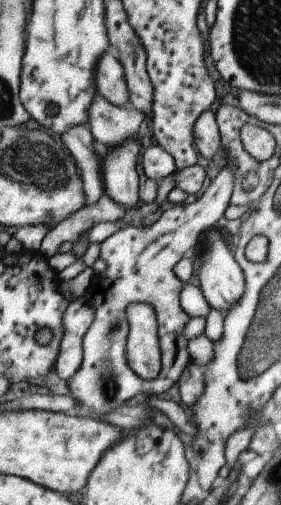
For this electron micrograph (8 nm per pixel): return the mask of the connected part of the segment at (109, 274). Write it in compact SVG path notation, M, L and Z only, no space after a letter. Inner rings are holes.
M225 165L214 177L206 190L192 203L173 204L169 209L152 218L148 227L126 226L125 228L106 237L99 243L99 258L106 263L103 275L95 276L90 282L86 293L88 301L94 308L94 321L86 330L81 339L82 359L80 367L70 379L67 385L73 400L79 405L79 410L84 410L88 416L98 418L104 412L121 406L124 401L138 393L162 393L168 391L180 377L186 363L190 362L188 351L186 351L187 339L183 336L183 327L190 319L179 304L179 291L182 287L181 281L176 279L172 273L173 265L182 258L194 252L198 245L200 235L208 230L213 223L223 217L224 209L229 204L229 197L233 188L233 175ZM129 303L145 303L152 307L155 315L157 331L157 346L160 350L158 375L152 381L144 381L138 377L126 363L124 357L124 346L128 333L125 309Z

